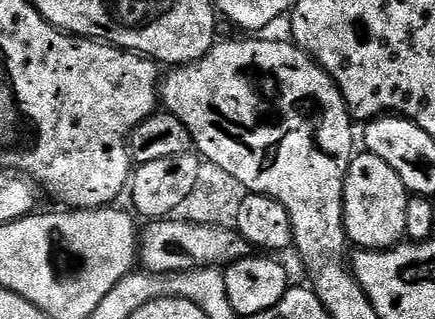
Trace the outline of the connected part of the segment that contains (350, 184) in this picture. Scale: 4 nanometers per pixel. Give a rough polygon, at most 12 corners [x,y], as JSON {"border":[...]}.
{"border":[[375,154],[354,155],[343,186],[350,245],[406,239],[411,193]]}

